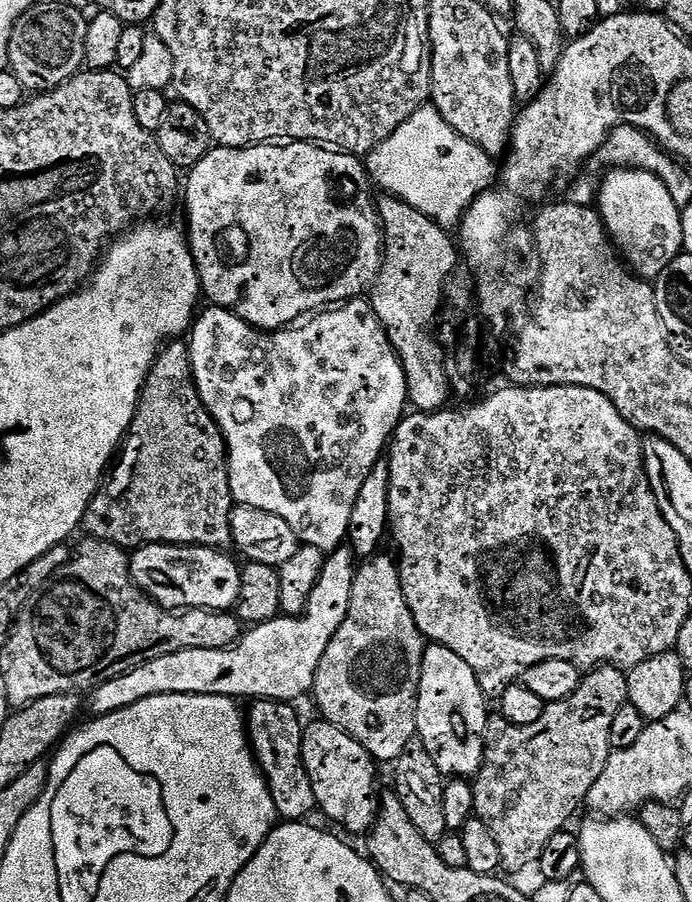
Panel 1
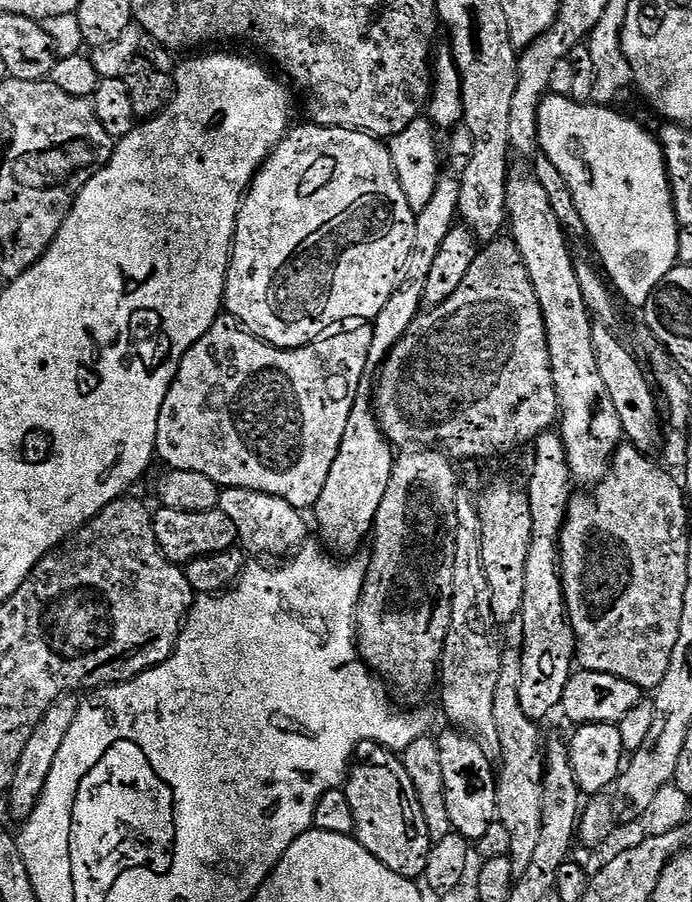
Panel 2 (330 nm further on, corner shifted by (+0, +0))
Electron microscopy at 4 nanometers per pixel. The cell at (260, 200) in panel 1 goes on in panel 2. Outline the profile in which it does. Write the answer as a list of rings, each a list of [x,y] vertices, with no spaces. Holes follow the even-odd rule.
[[[304,122],[301,128],[293,127],[288,135],[282,138],[282,142],[278,142],[278,146],[256,172],[252,185],[240,203],[236,233],[232,239],[232,257],[228,263],[228,277],[224,283],[223,307],[227,315],[251,336],[256,336],[265,344],[273,344],[275,348],[304,348],[312,341],[331,333],[337,326],[344,326],[349,322],[371,322],[376,319],[382,306],[390,302],[394,290],[400,285],[404,267],[410,258],[410,250],[414,246],[415,225],[416,213],[413,212],[410,202],[406,202],[406,194],[396,177],[392,154],[385,141],[377,140],[375,136],[365,132],[323,128],[311,122]]]

